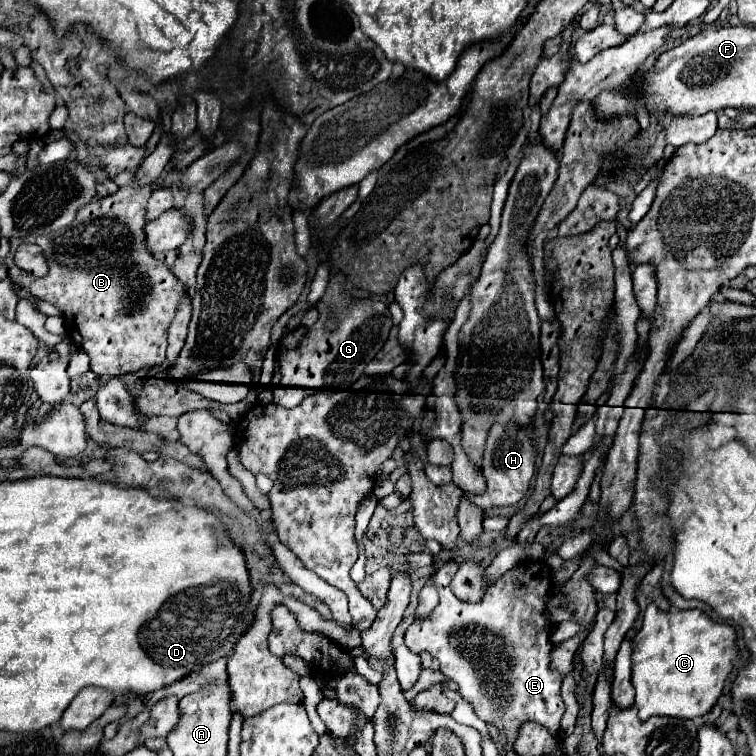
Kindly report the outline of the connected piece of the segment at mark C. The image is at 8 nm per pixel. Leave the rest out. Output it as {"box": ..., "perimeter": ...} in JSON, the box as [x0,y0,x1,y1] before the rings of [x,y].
{"box":[631,603,739,721],"perimeter":[[[649,603],[631,657],[639,719],[645,721],[651,715],[693,719],[709,713],[723,693],[735,659],[739,659],[739,649],[735,631],[729,625],[711,621],[699,609],[663,613],[655,603]]]}

